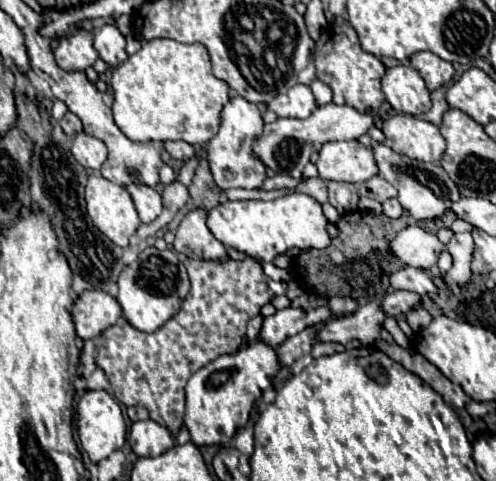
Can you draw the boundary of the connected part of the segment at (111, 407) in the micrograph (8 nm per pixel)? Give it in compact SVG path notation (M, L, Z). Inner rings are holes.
M104 389L86 391L78 401L78 435L84 451L90 455L94 463L106 459L112 451L120 449L126 441L126 423L120 411L118 401Z

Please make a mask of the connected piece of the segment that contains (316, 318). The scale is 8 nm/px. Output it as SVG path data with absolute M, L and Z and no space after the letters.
M326 305L316 307L312 311L288 307L288 309L282 309L282 311L276 311L276 315L272 315L272 317L266 317L258 337L270 347L278 347L288 337L300 333L306 327L324 323L330 317L332 317L332 311Z

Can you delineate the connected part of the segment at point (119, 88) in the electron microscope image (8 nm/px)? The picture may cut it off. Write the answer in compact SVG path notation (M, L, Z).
M152 39L112 71L114 121L132 141L180 139L192 145L210 141L220 129L220 111L228 103L228 83L212 73L202 43Z

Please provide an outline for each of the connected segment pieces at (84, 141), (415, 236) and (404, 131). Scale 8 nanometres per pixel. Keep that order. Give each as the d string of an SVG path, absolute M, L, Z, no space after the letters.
M82 131L80 135L74 137L72 155L74 155L74 159L76 159L84 169L98 171L98 169L102 167L102 163L106 161L108 149L106 149L106 145L104 145L100 139L90 137L90 135L86 135L86 133Z
M410 225L390 241L388 249L406 267L430 269L436 265L440 251L446 247L438 241L436 235L426 233L418 225Z
M394 115L382 121L382 133L386 135L386 145L400 155L408 155L412 159L438 163L446 141L440 135L438 127L430 121L418 119L414 115Z

